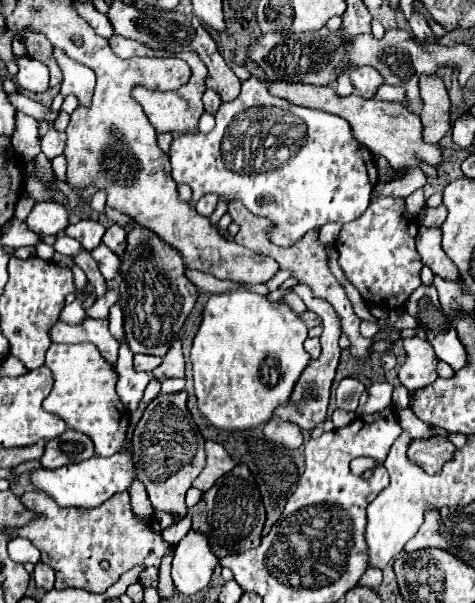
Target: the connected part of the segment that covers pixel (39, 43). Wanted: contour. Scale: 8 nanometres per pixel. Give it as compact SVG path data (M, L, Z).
M27 29L21 33L21 37L23 37L25 49L27 49L27 57L45 63L49 67L49 73L51 73L51 87L59 85L63 75L61 75L57 61L53 59L53 45L49 43L49 39L41 33L33 33L33 31L27 31Z

